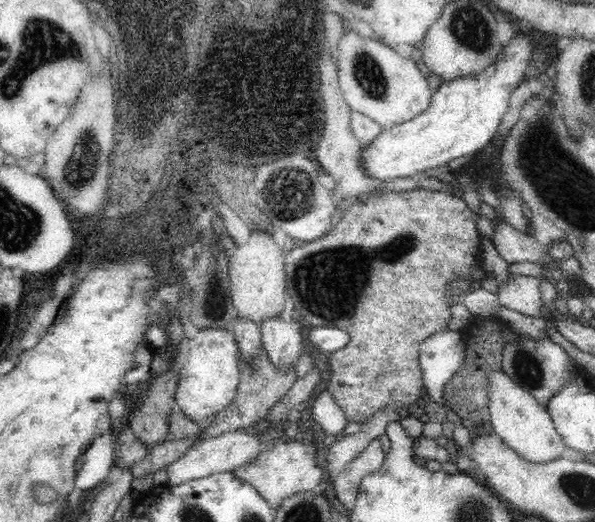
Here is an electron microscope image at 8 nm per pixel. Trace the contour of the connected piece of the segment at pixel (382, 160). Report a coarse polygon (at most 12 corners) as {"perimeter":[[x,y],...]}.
{"perimeter":[[514,33],[482,73],[441,83],[359,154],[381,183],[487,147],[535,45]]}

